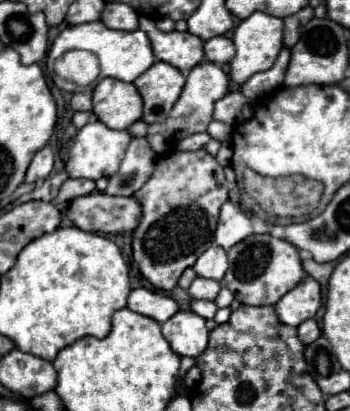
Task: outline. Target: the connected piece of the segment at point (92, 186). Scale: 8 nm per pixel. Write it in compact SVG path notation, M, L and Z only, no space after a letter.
M68 179L64 181L62 189L60 189L60 195L58 195L58 201L72 201L76 197L82 197L82 195L90 195L92 191L96 191L96 183L94 181L88 181L88 179Z

